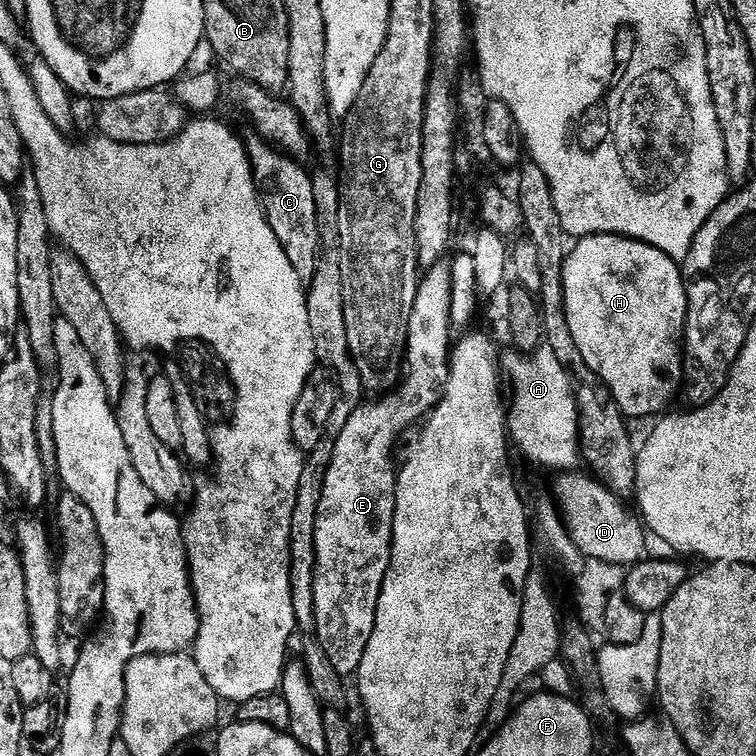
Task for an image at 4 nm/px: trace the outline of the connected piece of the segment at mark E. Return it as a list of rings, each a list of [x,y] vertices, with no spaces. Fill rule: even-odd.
[[[439,262],[427,269],[416,285],[408,323],[408,343],[404,350],[403,376],[398,387],[373,399],[376,400],[373,404],[353,407],[348,413],[346,426],[334,436],[314,534],[314,629],[315,639],[330,658],[337,674],[355,673],[359,669],[374,630],[376,603],[392,557],[398,475],[397,469],[392,469],[392,447],[400,431],[416,419],[419,421],[438,399],[450,356],[448,328],[451,310],[452,269],[447,263]],[[371,452],[372,460],[368,457]]]

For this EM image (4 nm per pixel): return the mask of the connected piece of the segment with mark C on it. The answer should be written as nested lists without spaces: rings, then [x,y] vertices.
[[[259,138],[247,141],[246,147],[248,158],[252,162],[252,179],[256,181],[264,217],[268,220],[270,230],[274,232],[274,238],[278,238],[286,258],[290,260],[290,266],[296,271],[296,279],[307,282],[316,273],[317,263],[322,256],[320,253],[322,226],[318,222],[312,176],[304,173],[300,169],[303,167],[291,156]]]

